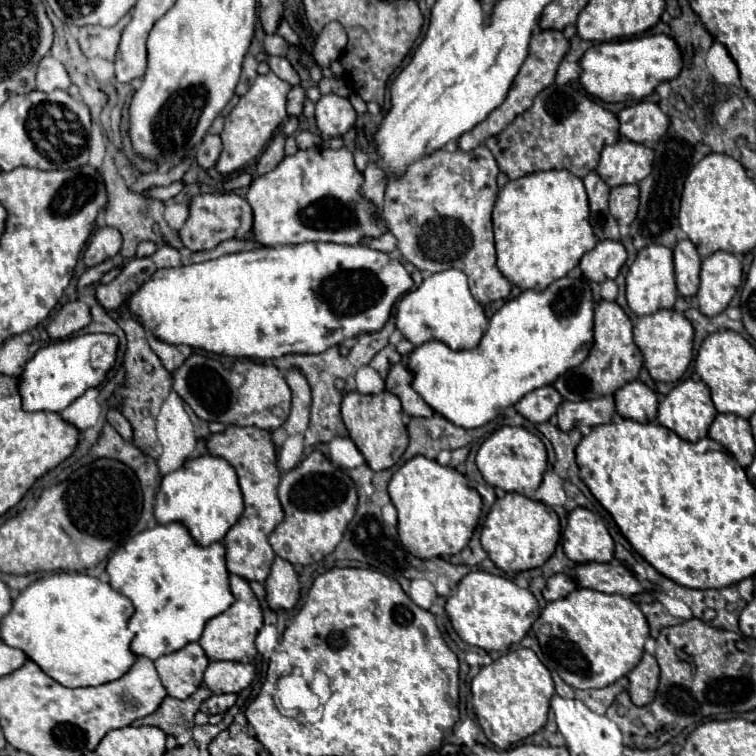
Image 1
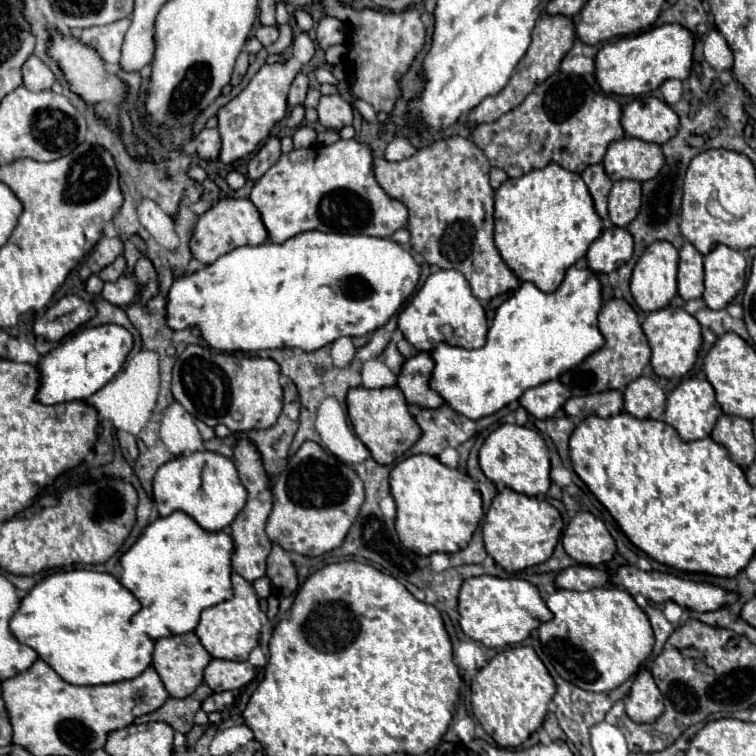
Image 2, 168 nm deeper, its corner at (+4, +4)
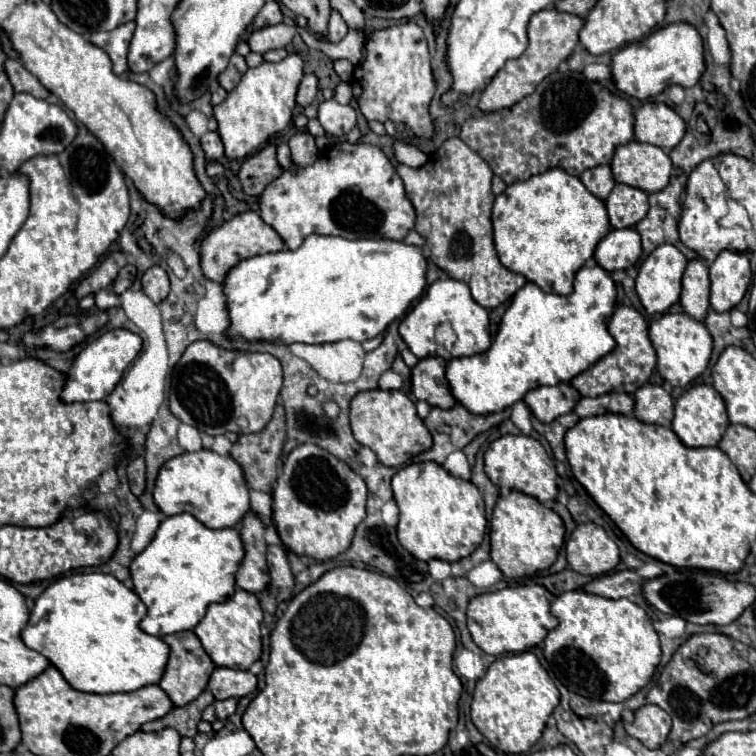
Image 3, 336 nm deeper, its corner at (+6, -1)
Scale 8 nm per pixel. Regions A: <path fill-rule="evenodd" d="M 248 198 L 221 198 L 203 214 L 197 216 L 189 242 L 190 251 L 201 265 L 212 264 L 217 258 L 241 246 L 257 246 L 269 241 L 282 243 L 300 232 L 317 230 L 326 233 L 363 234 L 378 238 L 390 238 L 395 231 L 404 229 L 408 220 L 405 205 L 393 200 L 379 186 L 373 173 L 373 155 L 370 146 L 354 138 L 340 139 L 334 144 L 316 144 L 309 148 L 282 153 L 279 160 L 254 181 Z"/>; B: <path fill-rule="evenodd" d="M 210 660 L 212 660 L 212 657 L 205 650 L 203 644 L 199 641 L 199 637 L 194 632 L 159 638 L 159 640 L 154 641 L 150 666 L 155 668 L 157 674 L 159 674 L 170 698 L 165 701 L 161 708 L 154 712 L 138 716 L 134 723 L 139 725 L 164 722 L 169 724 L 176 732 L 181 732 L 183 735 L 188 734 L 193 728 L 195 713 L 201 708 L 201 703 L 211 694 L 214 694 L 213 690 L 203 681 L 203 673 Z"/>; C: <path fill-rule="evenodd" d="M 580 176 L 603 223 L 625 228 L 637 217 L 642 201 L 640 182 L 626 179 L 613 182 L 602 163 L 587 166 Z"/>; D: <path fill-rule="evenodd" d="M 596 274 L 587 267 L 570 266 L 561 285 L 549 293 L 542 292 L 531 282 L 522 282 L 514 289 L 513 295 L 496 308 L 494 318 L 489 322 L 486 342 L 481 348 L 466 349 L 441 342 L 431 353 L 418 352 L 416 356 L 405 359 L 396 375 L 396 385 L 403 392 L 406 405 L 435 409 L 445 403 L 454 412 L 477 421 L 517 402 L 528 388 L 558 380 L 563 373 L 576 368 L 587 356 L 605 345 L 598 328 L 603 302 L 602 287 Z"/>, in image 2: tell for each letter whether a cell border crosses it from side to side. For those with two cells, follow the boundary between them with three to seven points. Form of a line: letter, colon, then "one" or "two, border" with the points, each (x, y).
A: two, border (248, 197), (258, 211), (268, 238)
B: two, border (203, 683), (185, 697), (170, 697)
C: two, border (613, 182), (607, 196), (607, 215), (609, 221)
D: two, border (430, 353), (434, 364), (430, 371), (428, 385), (444, 402)

